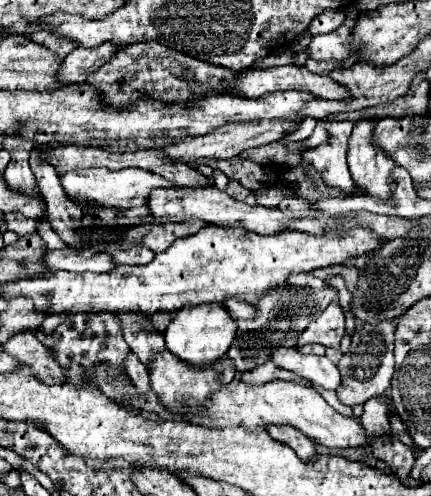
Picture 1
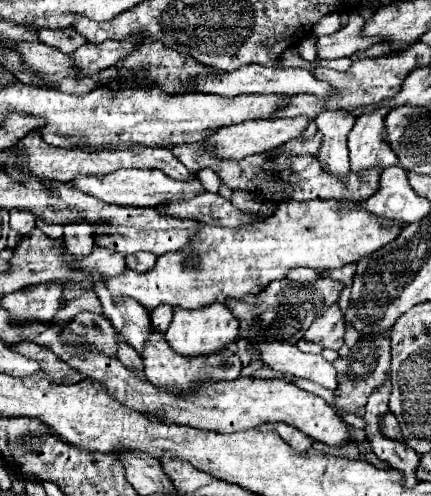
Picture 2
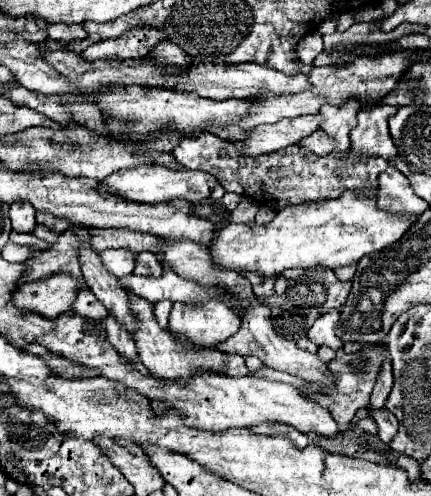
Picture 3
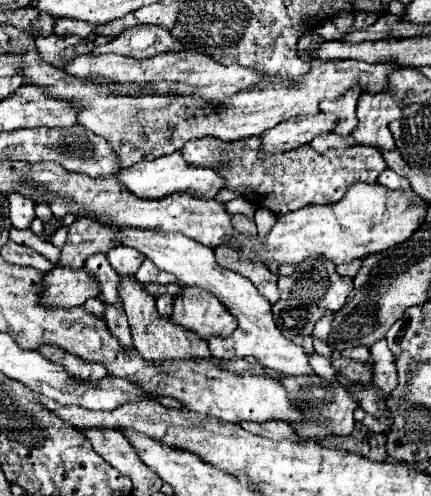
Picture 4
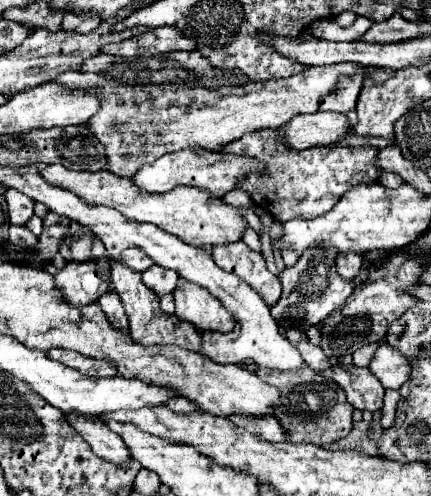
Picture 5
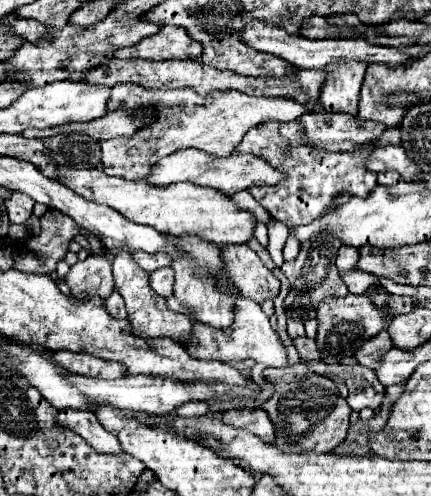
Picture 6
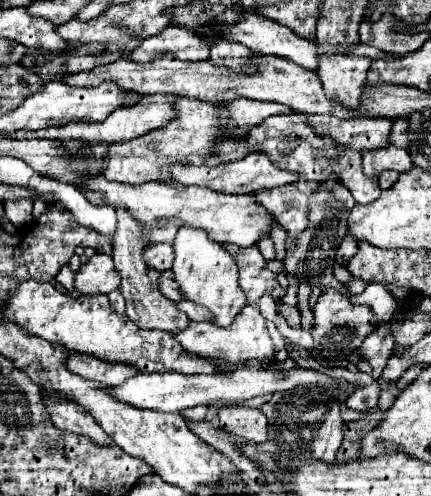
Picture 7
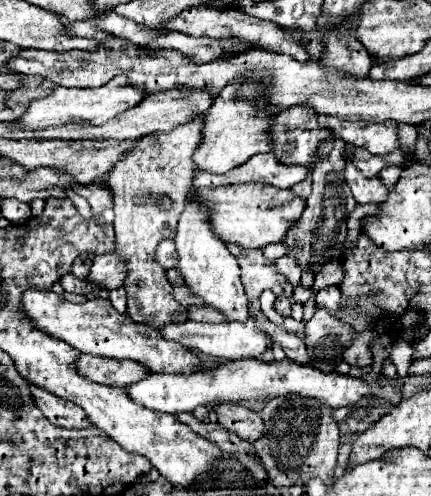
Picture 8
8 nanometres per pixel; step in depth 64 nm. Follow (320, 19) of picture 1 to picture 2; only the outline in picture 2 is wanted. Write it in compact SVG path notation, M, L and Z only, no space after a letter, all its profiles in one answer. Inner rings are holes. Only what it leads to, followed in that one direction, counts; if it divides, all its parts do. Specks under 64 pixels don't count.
M330 12L330 14L322 16L322 18L314 24L312 32L314 32L314 36L324 36L324 34L332 34L332 32L340 30L340 26L342 26L340 14L338 14L338 12Z

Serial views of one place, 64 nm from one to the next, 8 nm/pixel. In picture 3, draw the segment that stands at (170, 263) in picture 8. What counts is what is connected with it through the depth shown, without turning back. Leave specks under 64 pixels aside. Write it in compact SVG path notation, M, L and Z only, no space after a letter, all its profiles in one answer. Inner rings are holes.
M104 250L104 252L98 252L98 258L102 260L102 266L114 274L116 278L120 276L126 276L134 270L134 252L128 252L128 250Z

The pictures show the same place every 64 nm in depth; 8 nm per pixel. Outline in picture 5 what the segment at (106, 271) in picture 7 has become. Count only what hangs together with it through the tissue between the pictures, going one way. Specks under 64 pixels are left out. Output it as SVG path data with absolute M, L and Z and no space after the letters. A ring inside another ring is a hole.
M92 260L84 264L66 262L66 266L56 272L54 282L62 298L72 306L92 304L108 290L104 276L100 276L100 270Z

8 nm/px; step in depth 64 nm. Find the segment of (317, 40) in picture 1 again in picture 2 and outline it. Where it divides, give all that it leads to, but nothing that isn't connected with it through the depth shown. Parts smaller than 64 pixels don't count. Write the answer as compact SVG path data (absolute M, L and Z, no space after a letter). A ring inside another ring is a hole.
M350 12L350 22L344 28L340 28L330 36L320 36L316 42L318 60L352 56L354 52L366 50L372 44L376 44L376 40L368 40L360 36L360 24L364 24L364 18L360 16L360 12Z

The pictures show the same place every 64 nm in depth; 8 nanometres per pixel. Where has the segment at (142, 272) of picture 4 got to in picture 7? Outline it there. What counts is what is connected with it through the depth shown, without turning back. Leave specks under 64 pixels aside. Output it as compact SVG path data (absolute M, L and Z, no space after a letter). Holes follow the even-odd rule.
M171 270L160 272L159 289L166 298L170 300L178 300L180 292L176 292L176 282L174 282Z

